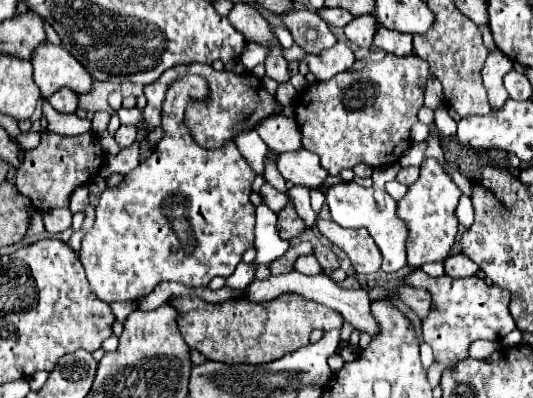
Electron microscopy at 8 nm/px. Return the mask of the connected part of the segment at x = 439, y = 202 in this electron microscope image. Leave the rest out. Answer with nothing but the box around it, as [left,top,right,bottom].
[396,159,462,269]

